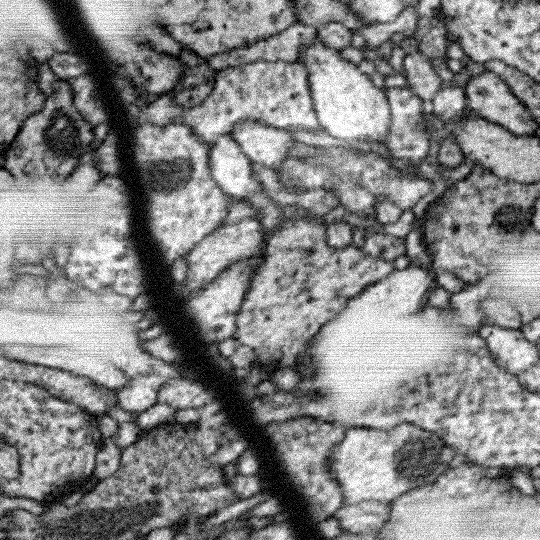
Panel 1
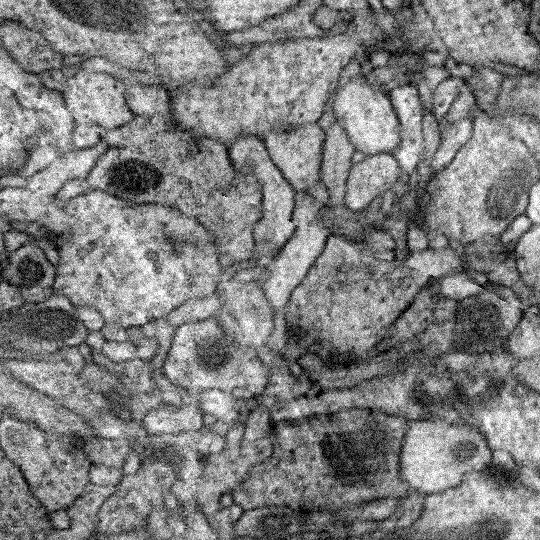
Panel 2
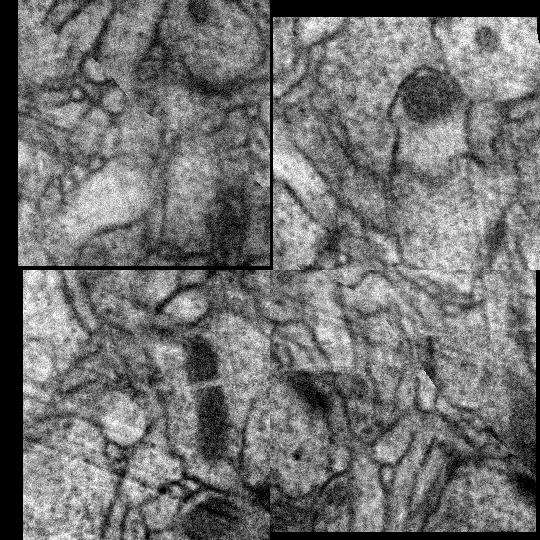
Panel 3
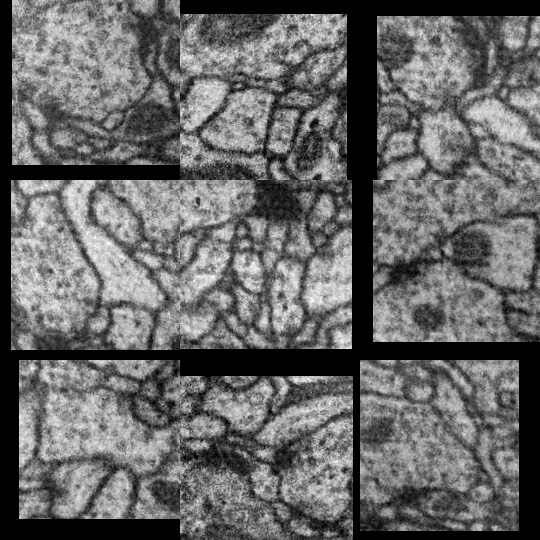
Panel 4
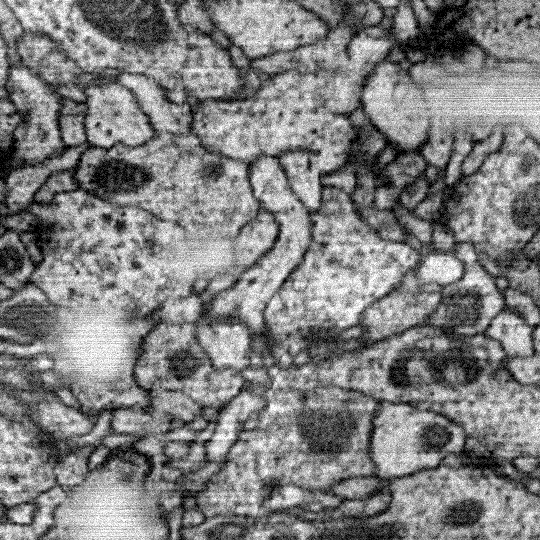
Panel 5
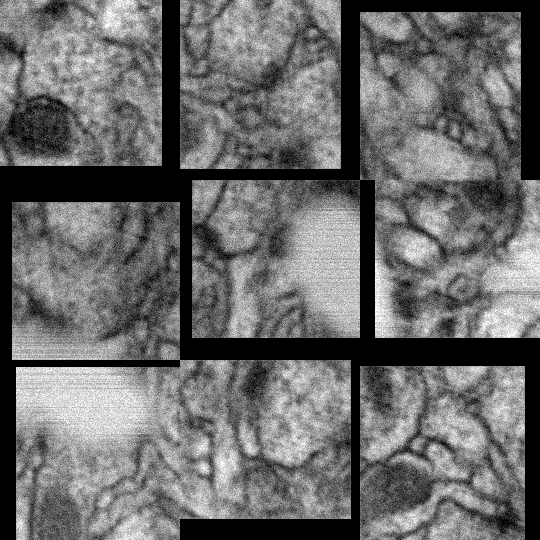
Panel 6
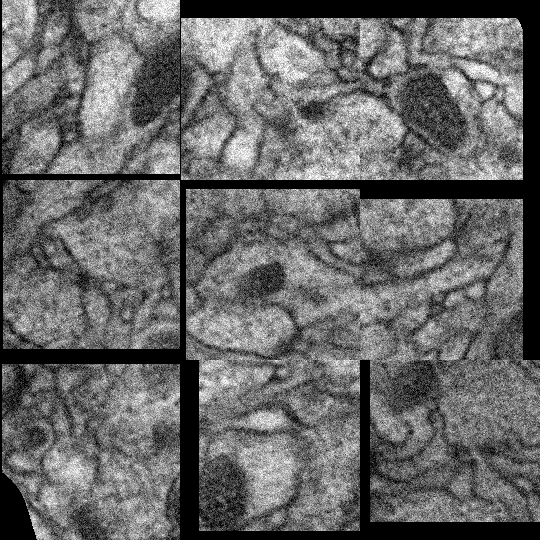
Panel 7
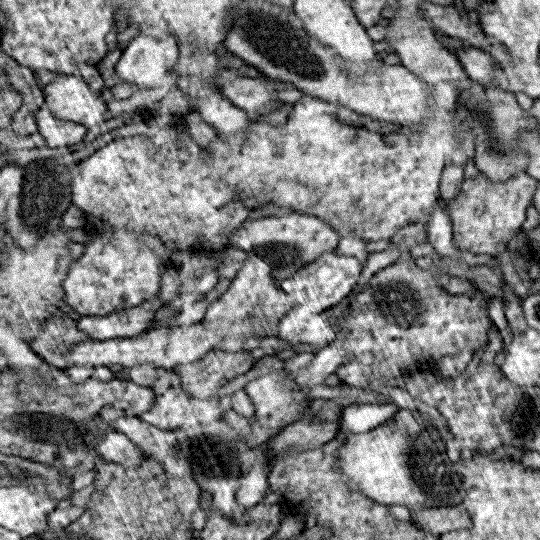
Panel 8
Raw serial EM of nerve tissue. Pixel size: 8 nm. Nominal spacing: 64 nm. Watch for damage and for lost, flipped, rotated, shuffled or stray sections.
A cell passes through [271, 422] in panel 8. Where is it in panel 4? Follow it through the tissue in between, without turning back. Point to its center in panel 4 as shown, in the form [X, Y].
[129, 329]

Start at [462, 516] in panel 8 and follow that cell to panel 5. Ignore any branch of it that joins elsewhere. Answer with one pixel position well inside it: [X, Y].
[357, 488]

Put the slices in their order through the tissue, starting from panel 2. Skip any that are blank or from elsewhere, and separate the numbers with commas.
2, 5, 4, 1, 3, 6, 7, 8

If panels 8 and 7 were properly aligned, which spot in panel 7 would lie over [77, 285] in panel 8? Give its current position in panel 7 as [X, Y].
[438, 208]

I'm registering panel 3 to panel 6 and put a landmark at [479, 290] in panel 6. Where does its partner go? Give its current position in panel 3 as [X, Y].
[127, 370]

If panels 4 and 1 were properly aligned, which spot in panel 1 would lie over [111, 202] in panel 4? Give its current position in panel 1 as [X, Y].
[227, 227]

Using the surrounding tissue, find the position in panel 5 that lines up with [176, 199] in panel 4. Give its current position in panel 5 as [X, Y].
[193, 222]

